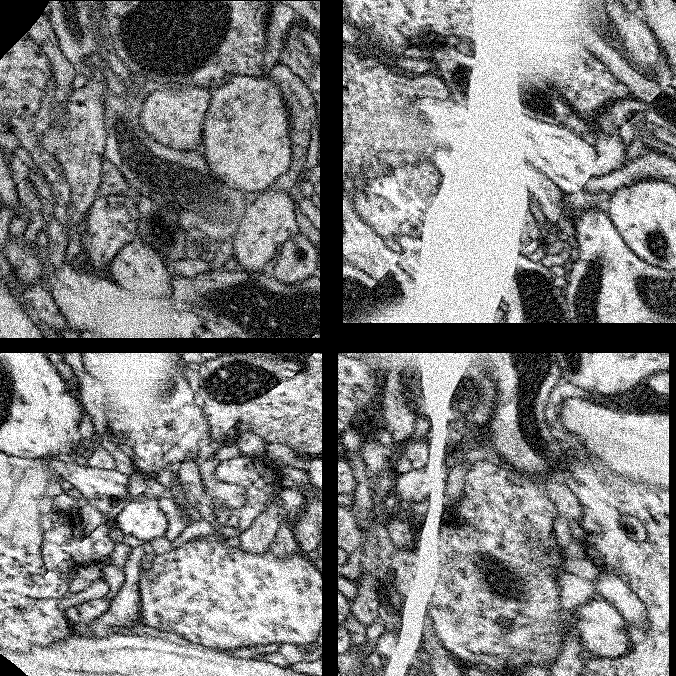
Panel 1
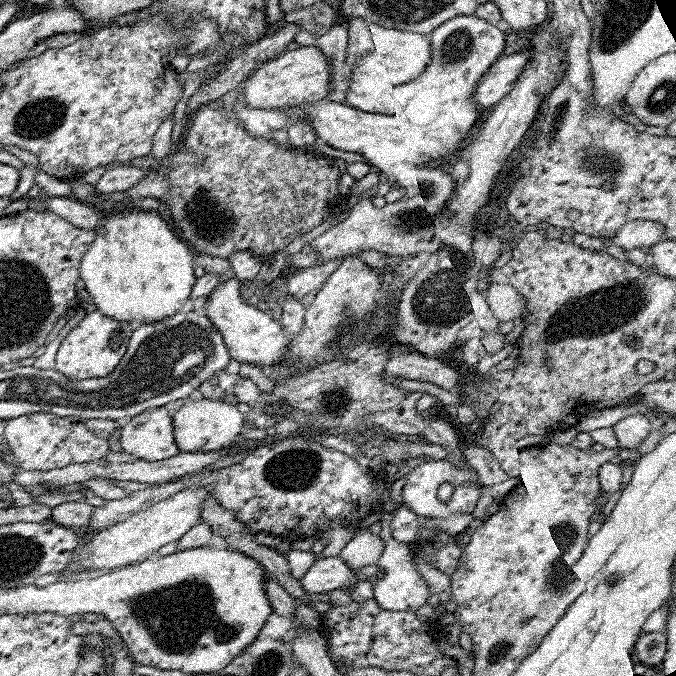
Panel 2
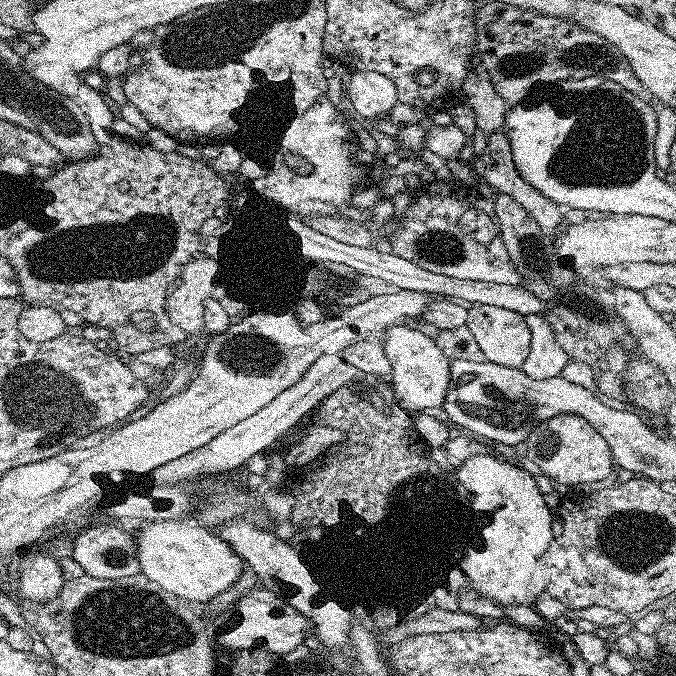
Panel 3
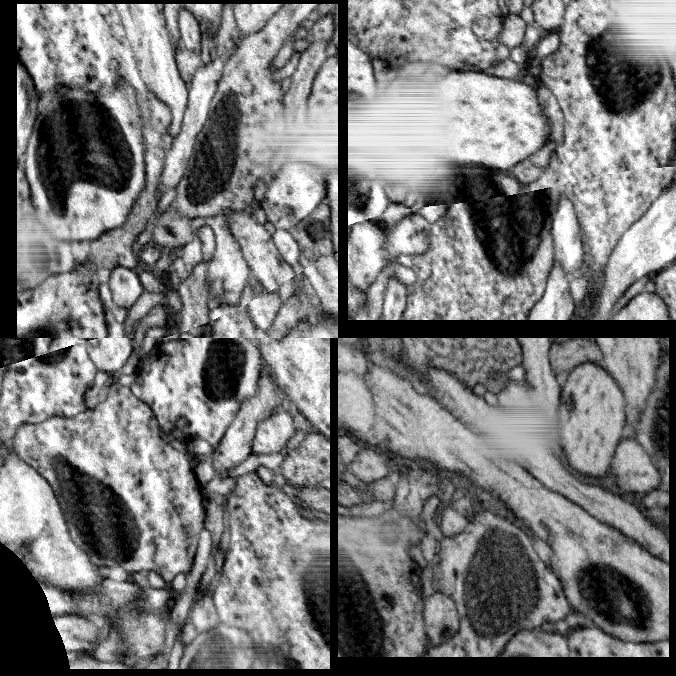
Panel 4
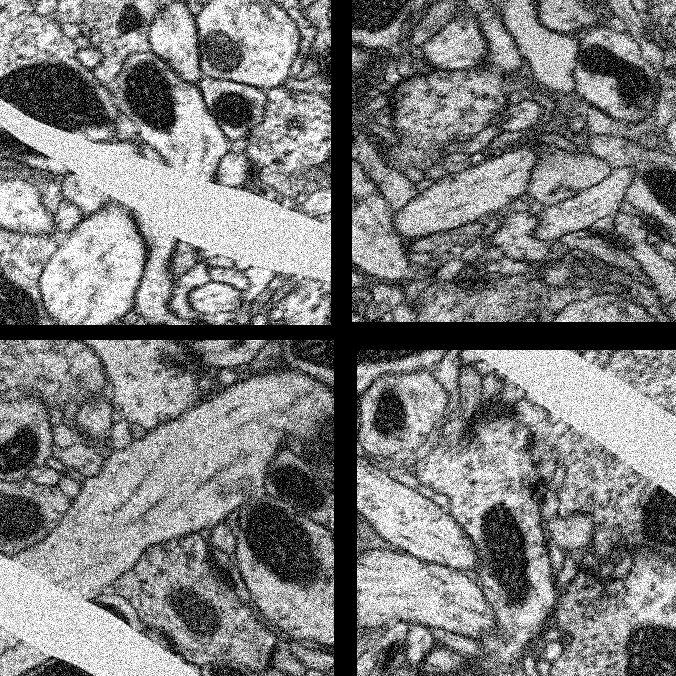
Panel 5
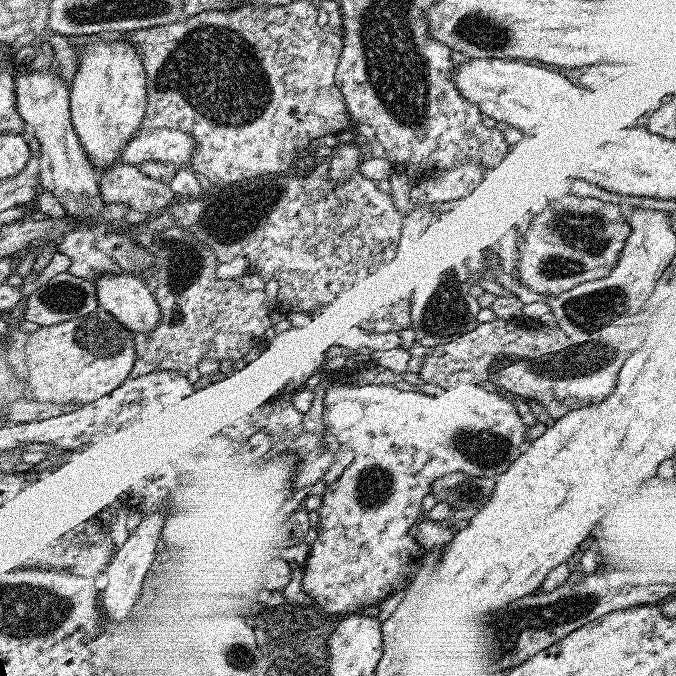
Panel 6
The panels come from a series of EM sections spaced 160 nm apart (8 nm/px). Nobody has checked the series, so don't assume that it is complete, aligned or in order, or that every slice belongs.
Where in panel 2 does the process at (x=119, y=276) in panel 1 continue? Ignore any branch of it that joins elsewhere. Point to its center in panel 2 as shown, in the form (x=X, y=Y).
(x=202, y=424)

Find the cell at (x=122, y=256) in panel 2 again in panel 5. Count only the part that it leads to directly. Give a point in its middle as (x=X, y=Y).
(x=90, y=282)

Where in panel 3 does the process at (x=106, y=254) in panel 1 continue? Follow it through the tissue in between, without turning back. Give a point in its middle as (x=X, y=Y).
(x=545, y=357)

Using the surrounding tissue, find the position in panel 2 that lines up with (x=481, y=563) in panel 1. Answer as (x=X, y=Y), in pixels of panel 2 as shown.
(x=575, y=318)

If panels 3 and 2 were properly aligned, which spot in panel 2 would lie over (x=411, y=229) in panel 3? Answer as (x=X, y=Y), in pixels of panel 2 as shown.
(x=324, y=480)

